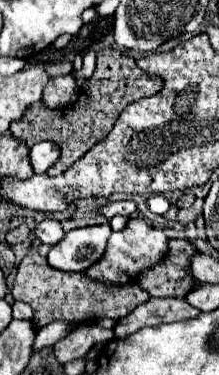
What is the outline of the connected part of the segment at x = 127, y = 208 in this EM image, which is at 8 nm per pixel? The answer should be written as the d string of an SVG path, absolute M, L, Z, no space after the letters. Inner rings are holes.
M113 201L113 203L107 203L105 207L95 207L93 211L99 213L99 215L103 215L105 219L111 219L115 215L129 217L135 209L137 209L137 205L133 201Z

